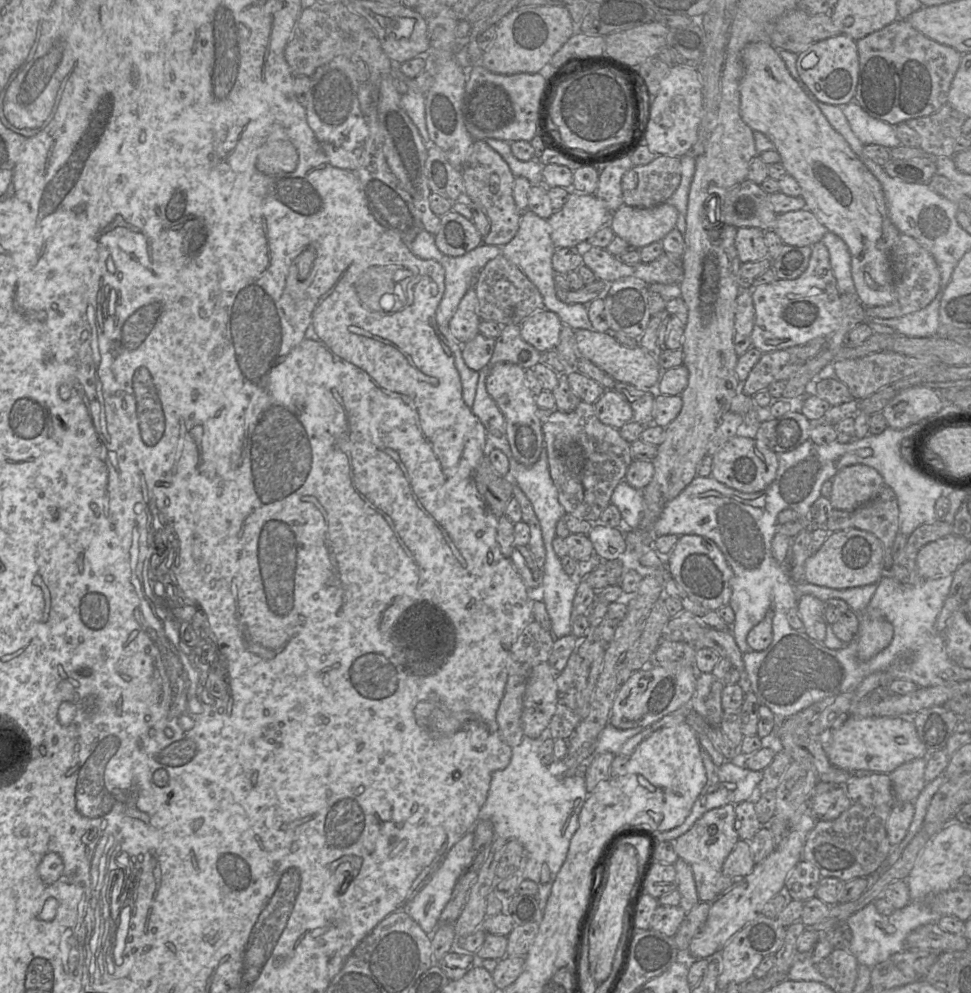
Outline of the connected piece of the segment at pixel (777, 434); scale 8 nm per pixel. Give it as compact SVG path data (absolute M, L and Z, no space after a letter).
M789 411L761 422L755 439L776 454L782 454L810 439L811 429L812 422L801 411Z

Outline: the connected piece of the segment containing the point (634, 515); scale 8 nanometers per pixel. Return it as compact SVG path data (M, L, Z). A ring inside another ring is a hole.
M625 480L614 489L611 504L615 505L621 516L621 528L638 528L643 512L643 491L630 486Z

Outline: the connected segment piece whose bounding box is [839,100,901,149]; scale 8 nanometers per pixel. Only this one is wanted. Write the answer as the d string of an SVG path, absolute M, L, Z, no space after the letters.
M855 100L839 107L862 144L879 144L891 149L901 144L892 125L869 115Z

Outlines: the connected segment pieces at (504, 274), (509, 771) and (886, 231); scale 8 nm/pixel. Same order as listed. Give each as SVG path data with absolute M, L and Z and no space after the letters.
M502 254L491 259L478 273L474 288L477 314L481 320L495 321L502 326L520 325L532 313L544 308L543 297L528 277Z
M524 735L521 742L512 748L508 766L492 773L486 801L478 814L478 820L492 822L495 837L515 839L523 846L521 876L538 885L538 893L533 896L538 900L541 920L552 885L578 828L579 813L588 797L584 777L559 777L554 770L557 769L557 761L549 766L540 761L538 748L544 738Z
M769 42L749 43L742 51L742 62L743 76L739 86L741 119L774 144L786 174L799 184L806 208L829 232L846 243L859 301L865 307L891 303L894 275L890 252L900 232L889 217L881 184L802 91L776 48Z

